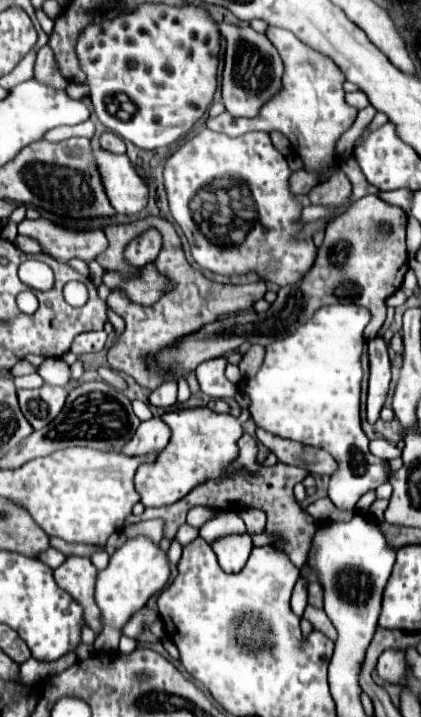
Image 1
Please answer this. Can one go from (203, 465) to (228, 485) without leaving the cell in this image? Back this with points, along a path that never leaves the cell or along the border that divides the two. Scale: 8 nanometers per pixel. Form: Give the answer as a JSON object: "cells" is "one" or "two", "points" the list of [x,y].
{"cells":"two","points":[[181,498],[189,495],[193,488],[200,486],[206,481],[220,479],[224,475],[224,471],[228,469],[228,465],[237,459],[238,442]]}

